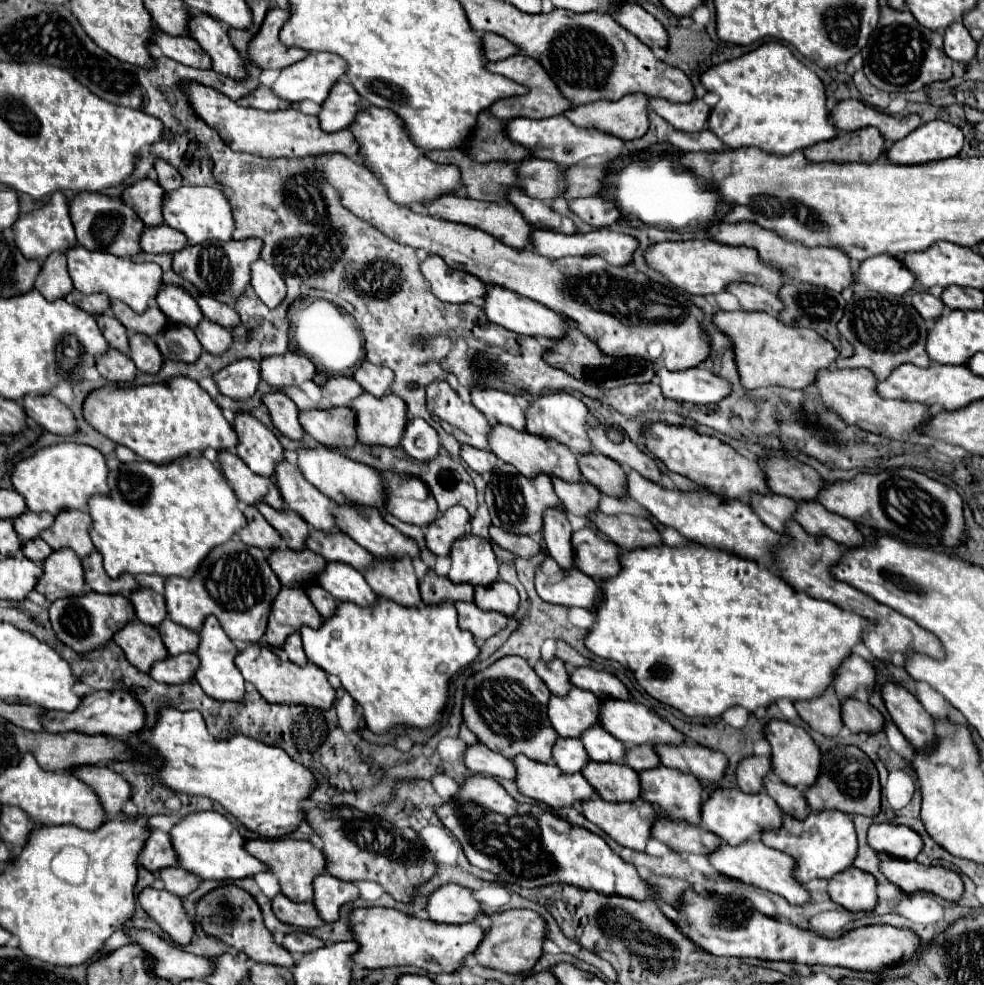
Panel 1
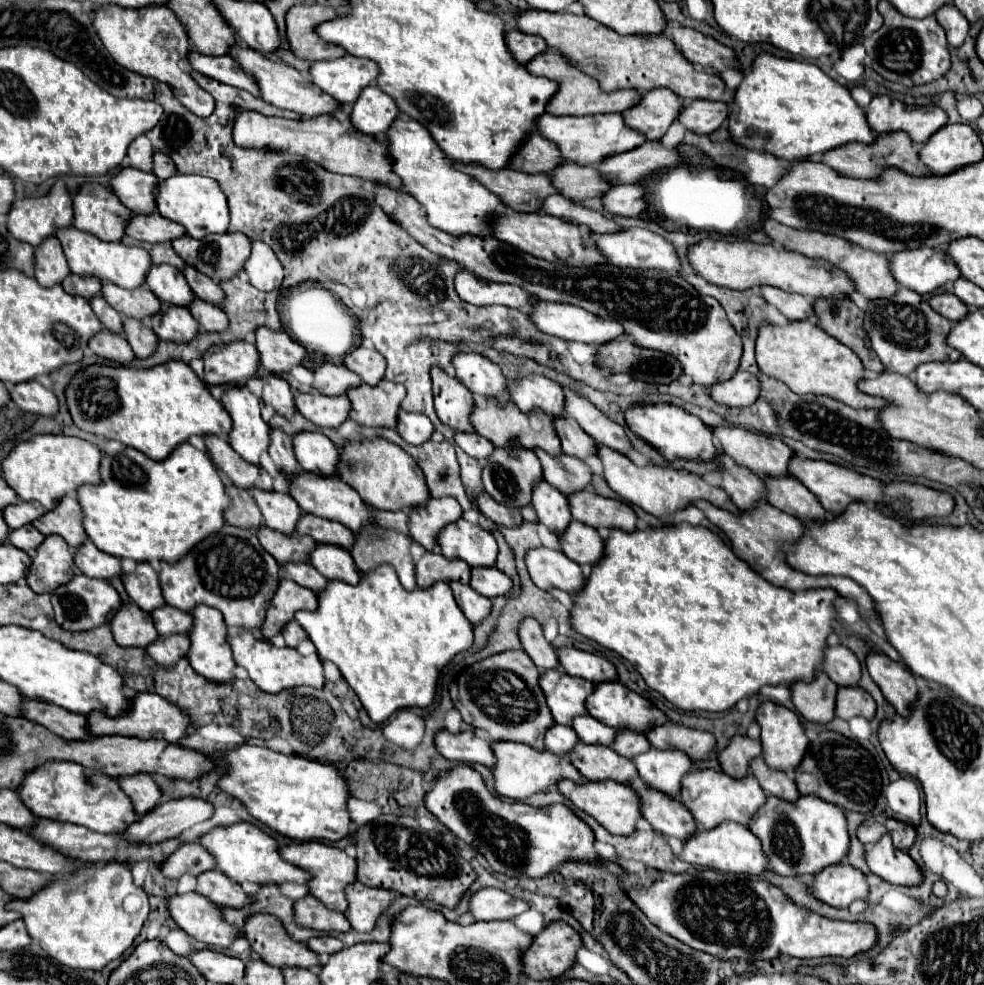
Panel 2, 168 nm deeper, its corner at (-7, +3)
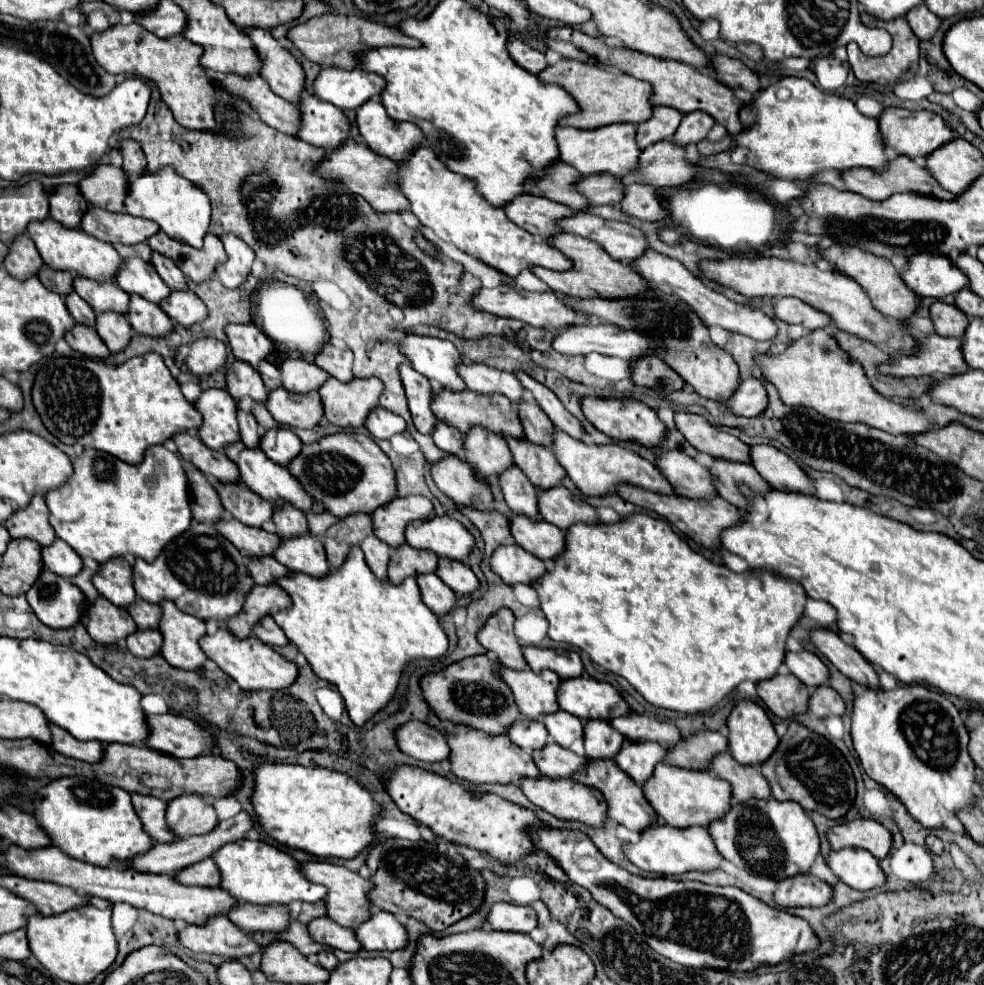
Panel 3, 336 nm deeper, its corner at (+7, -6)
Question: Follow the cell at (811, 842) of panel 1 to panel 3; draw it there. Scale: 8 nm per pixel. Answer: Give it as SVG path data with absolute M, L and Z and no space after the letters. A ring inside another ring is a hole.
M774 797L734 803L724 817L708 825L708 833L718 853L736 867L774 881L806 873L820 853L820 839L810 815L794 801L776 801Z

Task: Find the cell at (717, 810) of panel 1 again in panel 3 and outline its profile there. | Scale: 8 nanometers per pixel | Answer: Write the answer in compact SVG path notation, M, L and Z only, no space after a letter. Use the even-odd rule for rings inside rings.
M664 761L656 765L652 777L642 785L642 793L652 805L652 809L658 813L658 817L672 827L692 827L692 825L708 827L710 821L722 817L730 809L732 797L728 781L718 779L716 775L702 769L672 767L666 765Z

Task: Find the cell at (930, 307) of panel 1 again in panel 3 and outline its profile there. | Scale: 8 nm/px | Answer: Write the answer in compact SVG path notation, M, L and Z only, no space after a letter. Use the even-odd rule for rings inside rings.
M936 301L930 307L930 315L936 325L936 333L942 337L962 337L968 327L968 317L954 305L946 305L942 301Z

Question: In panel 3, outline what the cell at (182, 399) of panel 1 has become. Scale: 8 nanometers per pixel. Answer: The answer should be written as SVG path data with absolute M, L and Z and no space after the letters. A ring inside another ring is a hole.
M146 353L144 357L132 357L120 365L106 365L104 361L84 357L54 357L48 359L36 373L32 385L32 403L44 423L44 427L66 445L80 443L110 453L126 463L140 463L144 451L152 445L160 445L174 433L192 431L202 425L202 415L180 393L178 381L170 375L158 353Z

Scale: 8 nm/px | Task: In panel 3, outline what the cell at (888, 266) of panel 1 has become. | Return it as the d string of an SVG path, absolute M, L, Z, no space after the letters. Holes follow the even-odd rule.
M918 253L910 259L910 269L902 273L904 283L918 293L918 297L944 297L944 295L956 295L960 289L968 285L968 277L956 269L956 265L948 257L940 257L938 253Z

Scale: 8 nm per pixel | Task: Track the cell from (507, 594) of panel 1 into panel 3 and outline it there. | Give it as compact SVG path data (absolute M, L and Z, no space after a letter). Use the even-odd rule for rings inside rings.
M440 557L438 567L436 567L436 575L450 589L454 589L454 591L458 591L462 595L470 595L480 587L480 583L478 583L476 575L472 573L472 569L462 561L450 561L446 557Z

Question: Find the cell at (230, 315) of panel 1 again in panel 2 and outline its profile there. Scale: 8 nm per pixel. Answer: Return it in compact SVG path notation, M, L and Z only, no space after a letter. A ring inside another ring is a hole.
M186 266L184 276L186 276L190 288L194 290L194 294L196 294L198 298L202 298L202 300L206 300L206 302L210 302L210 304L214 304L214 306L222 306L222 300L224 300L226 296L224 296L222 288L220 288L216 282L212 282L208 276L196 272L196 270L190 268L190 266Z

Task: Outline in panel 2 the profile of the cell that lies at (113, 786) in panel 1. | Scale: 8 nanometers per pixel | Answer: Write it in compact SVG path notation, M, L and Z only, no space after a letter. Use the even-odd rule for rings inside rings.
M150 774L124 776L124 778L118 778L118 784L128 794L128 798L132 800L134 812L138 816L144 816L146 812L150 812L162 796L158 784L154 782L154 778Z

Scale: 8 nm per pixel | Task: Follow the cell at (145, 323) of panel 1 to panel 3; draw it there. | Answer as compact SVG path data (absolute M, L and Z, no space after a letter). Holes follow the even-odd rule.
M74 277L74 291L96 311L116 311L116 313L126 313L128 311L128 299L130 295L124 293L116 281L106 281L98 283L86 277Z

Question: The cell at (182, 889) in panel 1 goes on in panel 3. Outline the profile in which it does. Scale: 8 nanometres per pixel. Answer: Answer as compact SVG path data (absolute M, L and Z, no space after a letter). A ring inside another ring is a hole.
M238 903L230 913L230 921L236 923L240 929L252 931L268 931L268 933L282 933L290 925L290 911L286 905L248 905Z

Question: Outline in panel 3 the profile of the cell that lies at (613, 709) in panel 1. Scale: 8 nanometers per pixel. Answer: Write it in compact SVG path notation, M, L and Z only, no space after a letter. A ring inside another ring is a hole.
M588 675L560 681L558 705L582 721L588 719L612 719L630 711L620 693L606 681L596 681Z

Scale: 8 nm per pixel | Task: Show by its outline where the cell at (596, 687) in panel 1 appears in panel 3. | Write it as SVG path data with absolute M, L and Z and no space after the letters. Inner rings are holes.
M522 647L522 655L524 655L528 667L534 673L540 673L542 669L550 669L560 679L580 677L584 673L582 661L580 661L578 653L574 653L574 651L542 649L542 647Z

